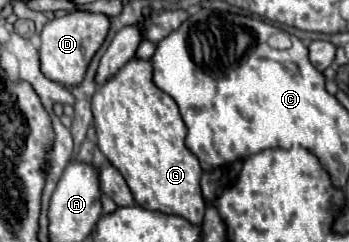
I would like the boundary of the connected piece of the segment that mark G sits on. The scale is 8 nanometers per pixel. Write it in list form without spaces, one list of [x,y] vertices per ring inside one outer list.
[[[129,60],[93,96],[93,116],[99,150],[123,174],[135,202],[147,210],[175,214],[199,226],[205,202],[199,188],[201,166],[185,146],[187,128],[175,100],[159,90],[153,80],[153,66],[147,60]]]

